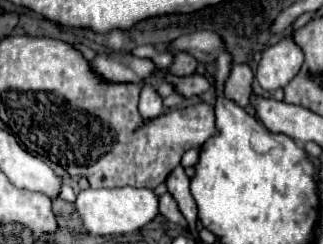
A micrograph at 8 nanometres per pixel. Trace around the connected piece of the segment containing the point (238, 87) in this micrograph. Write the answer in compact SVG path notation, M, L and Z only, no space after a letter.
M233 65L231 75L225 83L223 95L227 99L231 99L233 103L237 103L239 107L247 107L249 105L249 97L251 97L251 81L253 81L253 73L249 65Z

